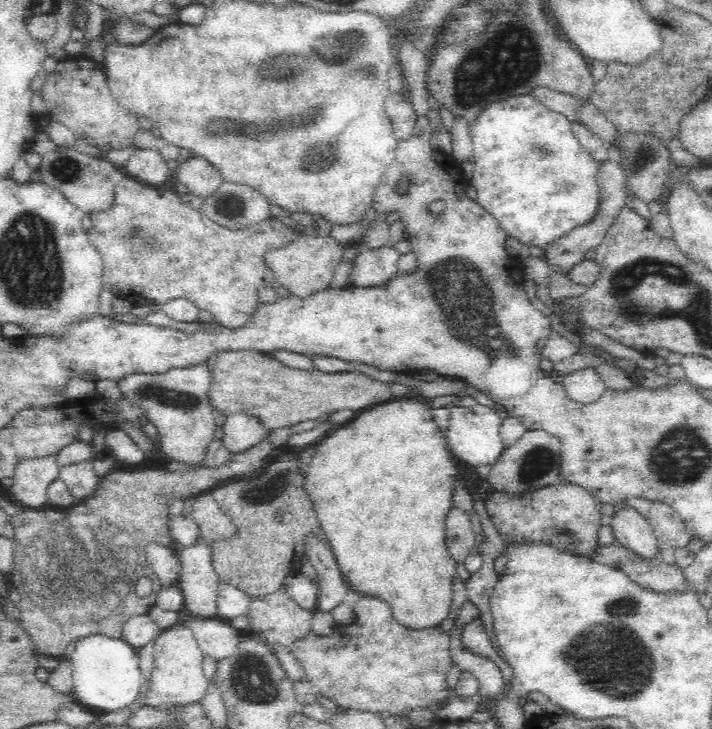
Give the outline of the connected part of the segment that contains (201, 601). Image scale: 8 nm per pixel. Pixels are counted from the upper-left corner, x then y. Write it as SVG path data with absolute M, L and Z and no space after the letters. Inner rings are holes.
M202 542L194 548L182 548L180 564L182 564L182 576L178 580L178 588L184 594L184 610L198 618L218 618L218 588L222 580L214 570L212 550L208 550Z

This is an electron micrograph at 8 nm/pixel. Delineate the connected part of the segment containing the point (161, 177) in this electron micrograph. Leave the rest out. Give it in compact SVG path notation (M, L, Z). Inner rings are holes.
M134 150L124 164L124 170L130 178L152 188L162 186L172 176L172 170L168 170L168 162L164 162L162 156L154 150Z

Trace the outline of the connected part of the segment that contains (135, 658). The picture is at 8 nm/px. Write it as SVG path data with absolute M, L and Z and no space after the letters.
M90 636L78 642L76 650L70 656L72 662L72 678L74 678L74 694L72 698L84 706L98 710L120 710L130 706L140 694L140 686L144 684L140 672L140 656L136 648L130 648L124 640Z

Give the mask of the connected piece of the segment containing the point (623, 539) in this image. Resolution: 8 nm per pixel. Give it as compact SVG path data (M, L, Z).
M630 506L616 508L614 516L608 522L614 530L618 544L642 556L654 556L654 558L658 556L660 544L652 534L652 526L638 510Z

